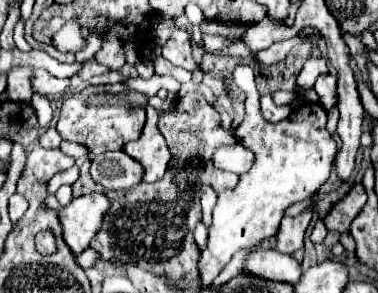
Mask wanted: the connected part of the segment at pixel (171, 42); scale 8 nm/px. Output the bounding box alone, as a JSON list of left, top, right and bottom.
[162,27,200,71]

